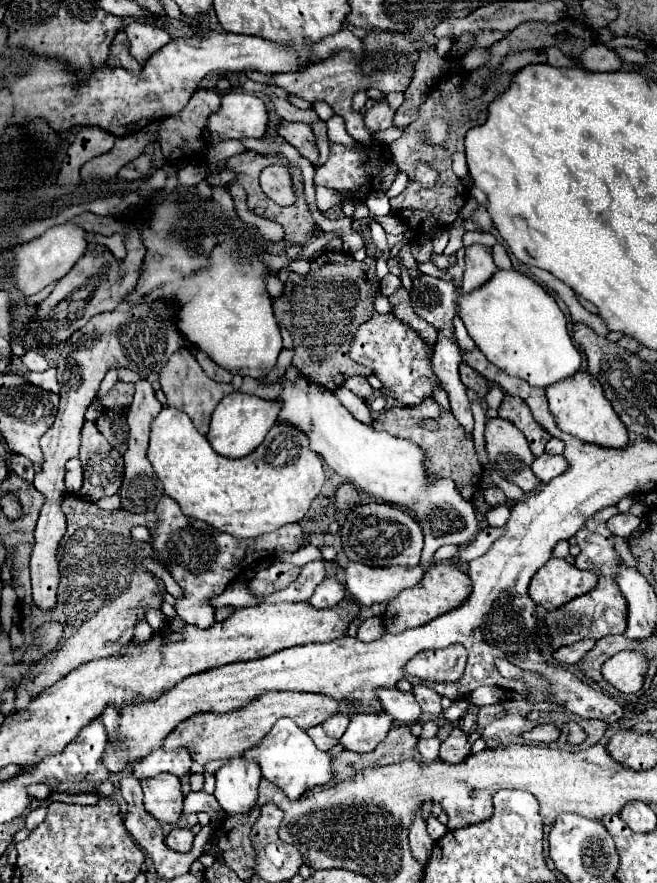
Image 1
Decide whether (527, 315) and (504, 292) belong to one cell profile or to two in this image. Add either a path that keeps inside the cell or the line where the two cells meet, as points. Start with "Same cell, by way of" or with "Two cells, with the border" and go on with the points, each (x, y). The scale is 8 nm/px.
Same cell, by way of (514, 305)

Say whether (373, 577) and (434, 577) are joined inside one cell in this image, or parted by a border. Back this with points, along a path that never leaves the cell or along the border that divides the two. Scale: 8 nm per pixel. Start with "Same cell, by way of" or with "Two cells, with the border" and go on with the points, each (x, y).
Two cells, with the border (389, 603), (391, 600), (394, 600), (401, 593), (401, 590), (416, 586), (421, 581), (423, 574), (425, 574), (426, 568)

